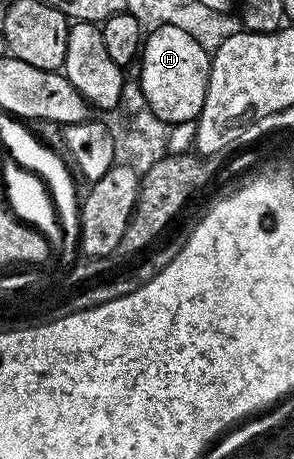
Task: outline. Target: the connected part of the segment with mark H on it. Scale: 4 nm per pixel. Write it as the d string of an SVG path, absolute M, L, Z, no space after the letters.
M160 26L151 31L142 43L142 53L138 58L140 66L140 90L144 93L147 109L152 111L154 116L158 116L169 124L182 121L190 121L200 117L202 104L206 100L206 88L208 87L208 77L212 60L210 52L190 36L190 32L182 32L182 28L173 26Z

